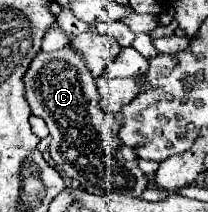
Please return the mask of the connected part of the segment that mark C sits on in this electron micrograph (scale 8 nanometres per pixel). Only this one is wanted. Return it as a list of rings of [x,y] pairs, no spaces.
[[[70,44],[56,52],[40,50],[22,80],[32,114],[44,118],[50,130],[50,156],[64,176],[72,178],[90,194],[142,196],[148,186],[148,176],[138,168],[134,150],[124,146],[118,138],[122,124],[98,106],[98,88],[82,54]]]

